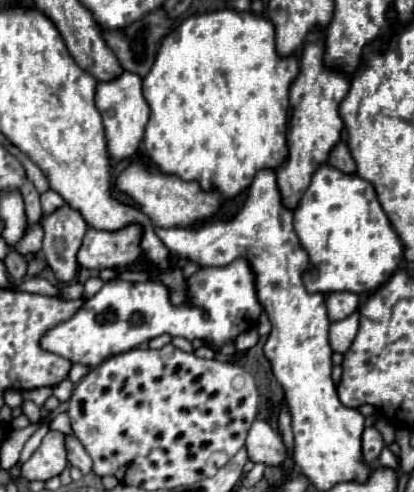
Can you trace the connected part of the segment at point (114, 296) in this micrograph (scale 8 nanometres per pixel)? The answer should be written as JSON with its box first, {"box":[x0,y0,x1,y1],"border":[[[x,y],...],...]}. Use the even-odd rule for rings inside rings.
{"box":[42,258,264,368],"border":[[[238,258],[228,266],[204,266],[186,278],[186,286],[186,300],[174,306],[170,302],[170,288],[158,280],[110,280],[70,320],[48,330],[42,338],[42,348],[94,368],[110,356],[128,352],[160,334],[182,336],[190,342],[210,340],[218,346],[234,342],[238,334],[256,326],[264,310],[258,302],[256,278],[246,258]]]}

